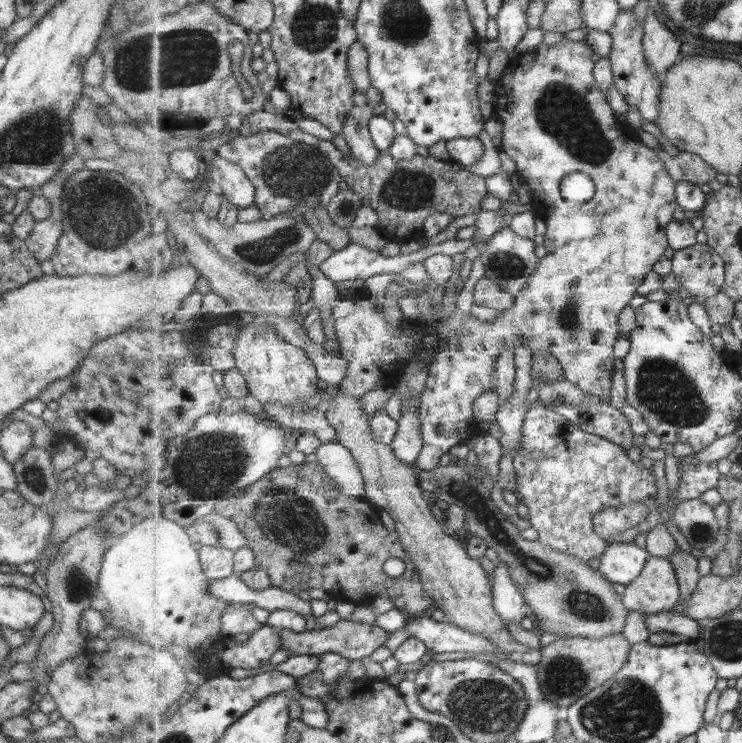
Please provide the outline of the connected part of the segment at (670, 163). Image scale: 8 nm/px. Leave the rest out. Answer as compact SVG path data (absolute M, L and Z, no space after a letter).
M659 149L658 156L666 164L667 170L677 183L687 181L703 186L713 178L717 178L718 170L698 154L679 151L675 156L671 156L669 152Z

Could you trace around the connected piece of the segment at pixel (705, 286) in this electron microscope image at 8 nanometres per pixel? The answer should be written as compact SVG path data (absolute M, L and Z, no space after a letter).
M707 243L676 250L672 262L684 293L708 299L722 292L726 265L720 254Z

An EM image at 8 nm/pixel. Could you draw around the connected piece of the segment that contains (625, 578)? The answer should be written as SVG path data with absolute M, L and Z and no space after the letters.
M615 540L600 557L600 571L612 583L629 586L642 574L650 552L634 542Z

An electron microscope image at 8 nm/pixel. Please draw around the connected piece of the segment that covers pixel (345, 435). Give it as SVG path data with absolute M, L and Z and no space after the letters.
M339 390L327 405L326 417L329 419L331 426L337 431L336 440L343 446L353 451L365 479L365 497L367 501L373 502L390 514L395 520L396 531L400 534L403 546L411 555L411 560L416 564L420 571L420 577L424 587L432 594L435 607L442 609L446 616L445 620L451 622L459 628L464 628L472 633L480 634L491 639L506 654L506 658L516 663L525 663L530 665L539 665L542 661L542 649L536 649L521 644L514 639L510 630L506 626L505 620L497 612L494 605L494 592L492 591L492 580L494 573L487 577L485 570L481 568L479 561L471 559L465 546L459 542L456 536L448 534L439 521L435 520L431 512L431 504L434 501L425 493L420 485L420 477L415 473L413 465L403 462L388 444L380 443L374 437L374 430L370 421L370 416L365 412L362 398L350 395L345 391Z

